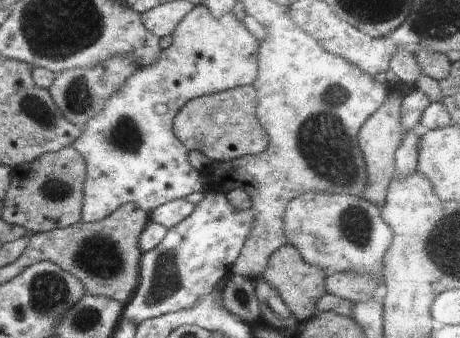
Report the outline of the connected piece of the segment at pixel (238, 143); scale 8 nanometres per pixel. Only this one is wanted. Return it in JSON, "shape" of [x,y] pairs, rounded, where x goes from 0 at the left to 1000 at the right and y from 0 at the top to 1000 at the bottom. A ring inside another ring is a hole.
{"shape":[[[548,251],[511,257],[407,299],[376,352],[374,391],[407,447],[430,444],[461,479],[489,482],[572,453],[585,429],[583,396],[554,346],[559,269]]]}

